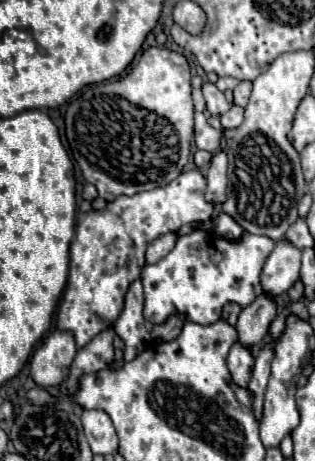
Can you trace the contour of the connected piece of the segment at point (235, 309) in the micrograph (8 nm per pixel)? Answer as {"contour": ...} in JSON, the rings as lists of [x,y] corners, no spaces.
{"contour":[[[227,303],[227,305],[223,307],[223,319],[225,319],[229,325],[235,325],[235,323],[237,323],[239,313],[241,313],[241,305],[237,305],[237,303]]]}

